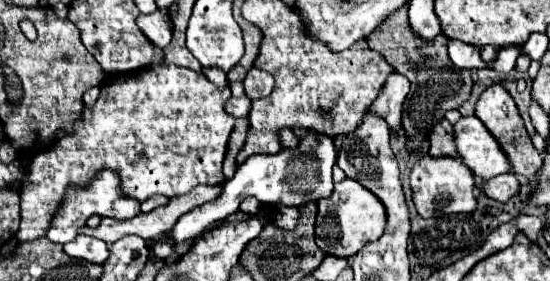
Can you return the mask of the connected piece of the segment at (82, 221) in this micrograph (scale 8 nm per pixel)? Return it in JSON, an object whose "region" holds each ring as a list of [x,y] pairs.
{"region":[[[102,172],[102,176],[94,176],[94,184],[90,184],[90,188],[84,188],[82,192],[70,192],[70,198],[64,200],[62,208],[58,208],[46,236],[50,240],[54,240],[54,242],[66,244],[66,242],[70,242],[70,240],[74,240],[78,236],[80,228],[86,226],[86,220],[92,214],[108,216],[108,218],[114,218],[114,220],[126,220],[126,218],[136,216],[138,212],[140,212],[138,200],[122,196],[122,192],[118,188],[118,176],[114,176],[114,172]]]}

